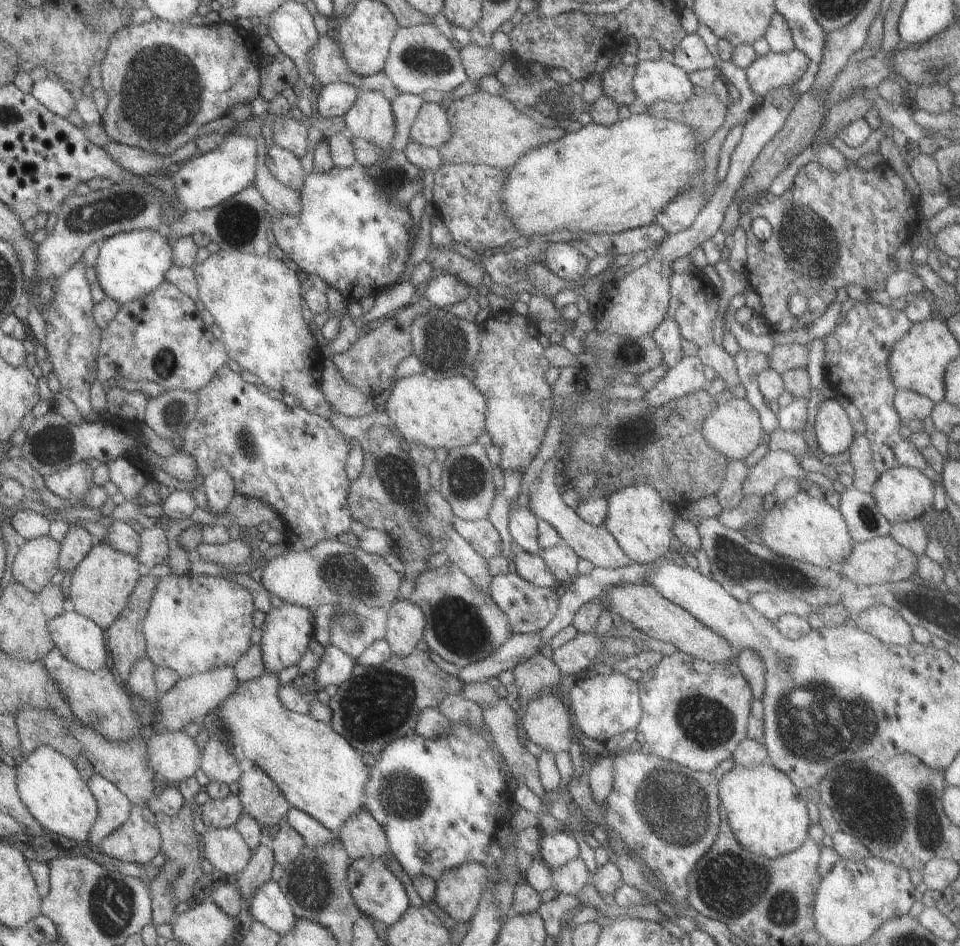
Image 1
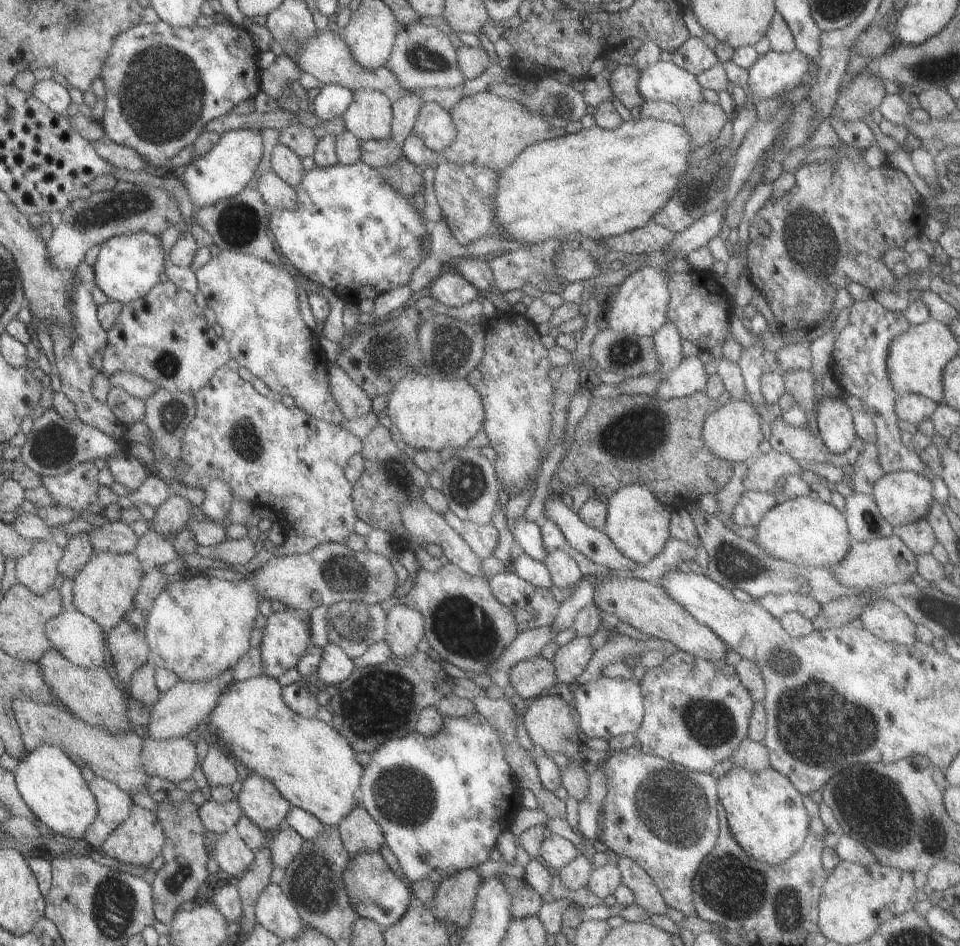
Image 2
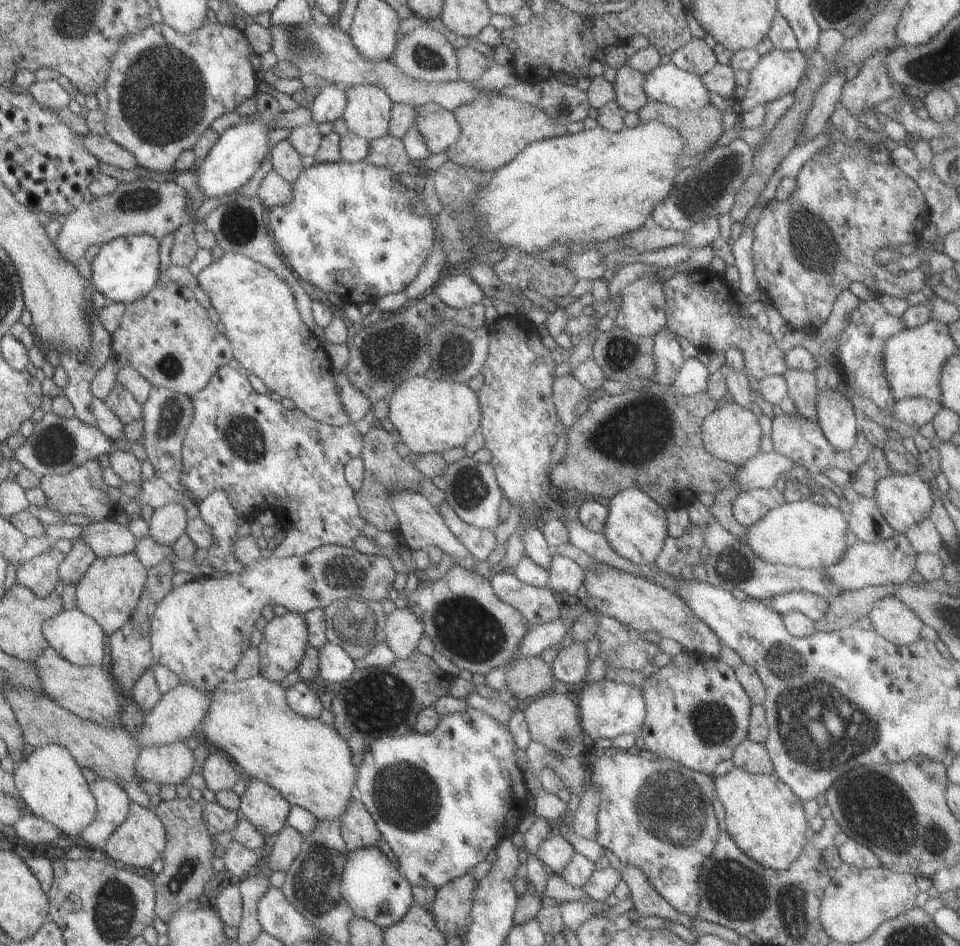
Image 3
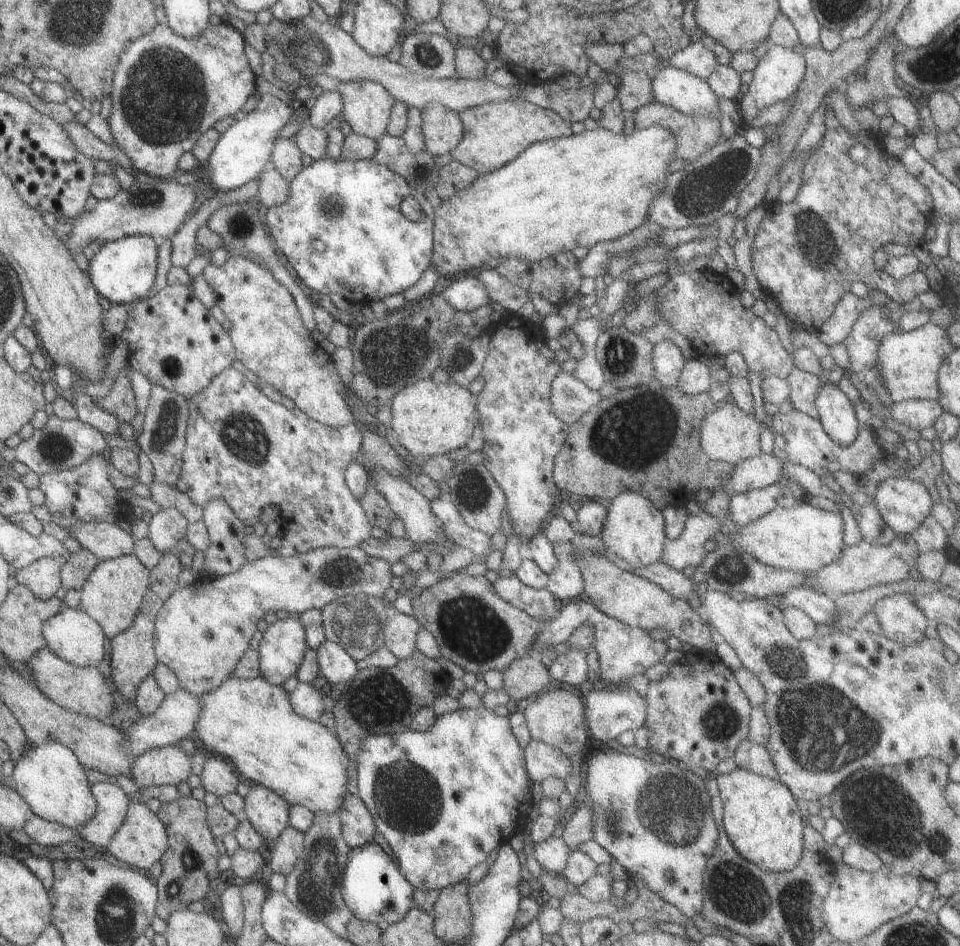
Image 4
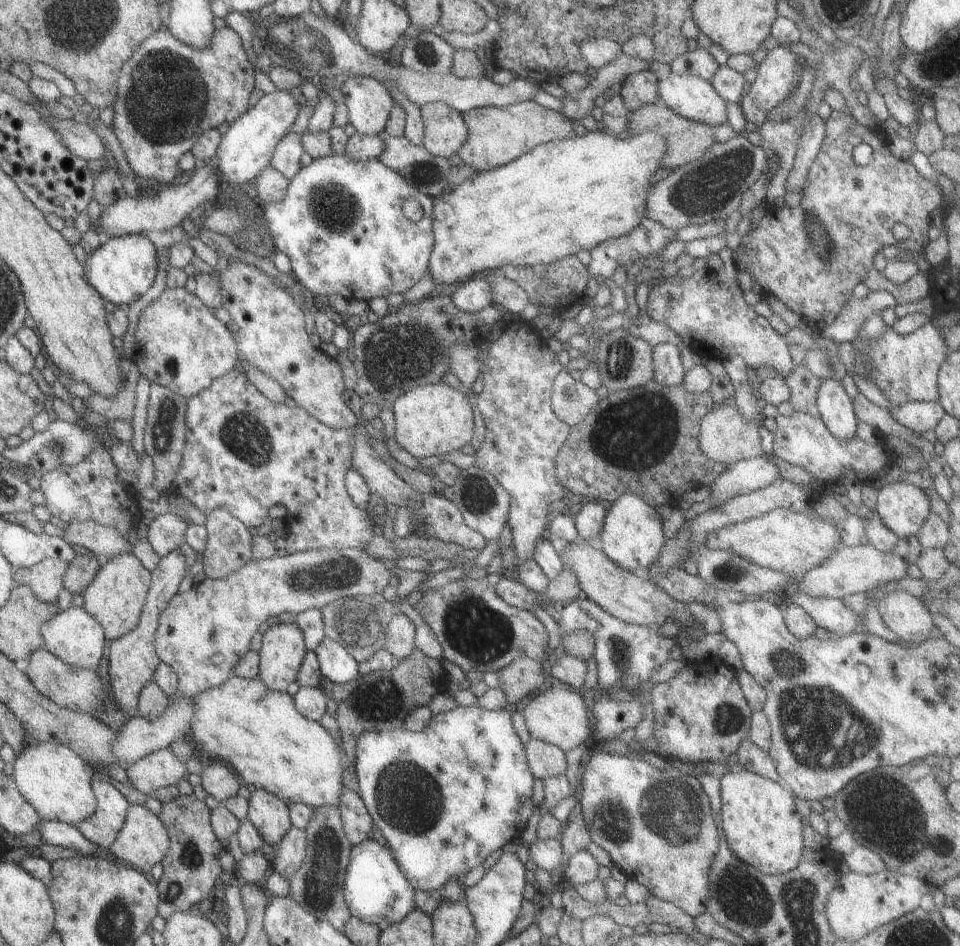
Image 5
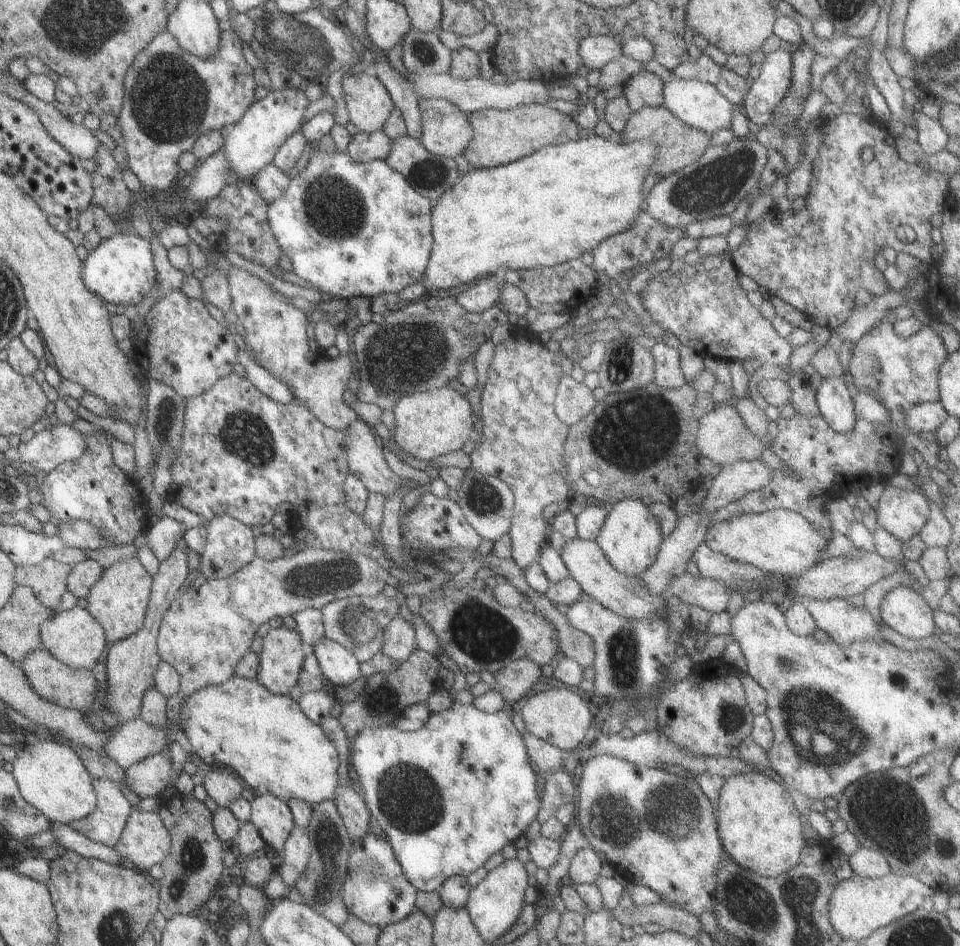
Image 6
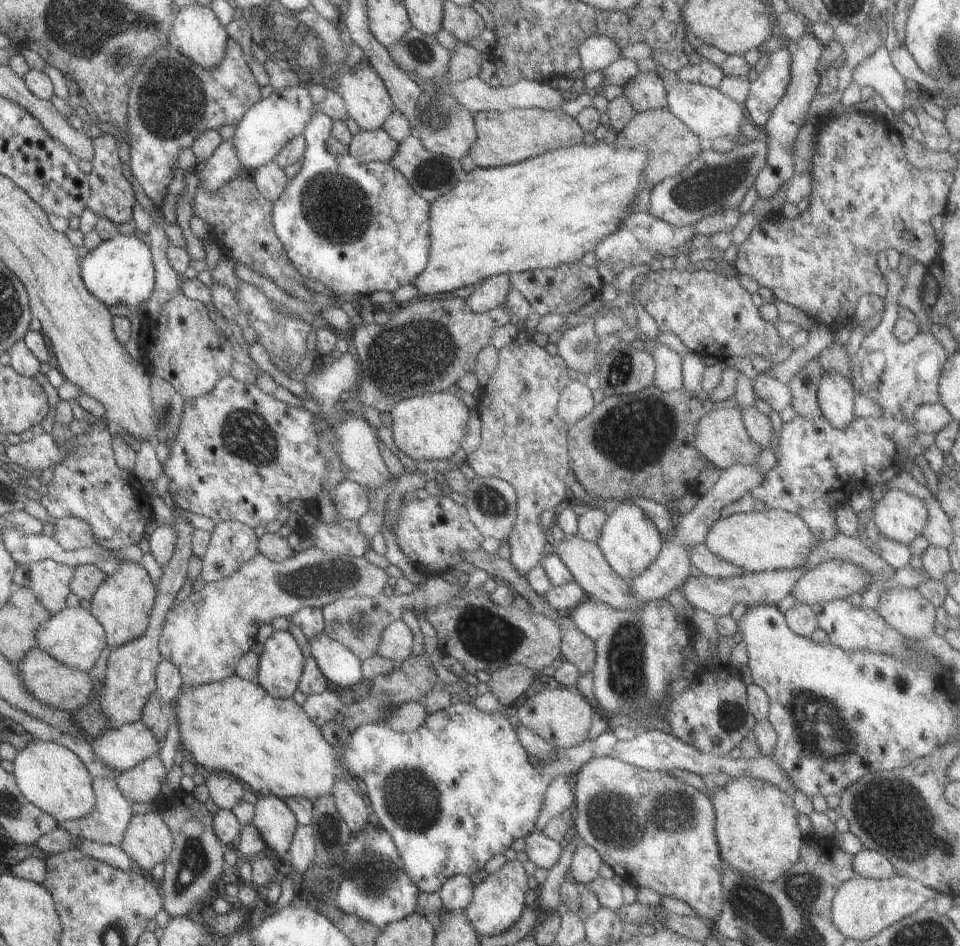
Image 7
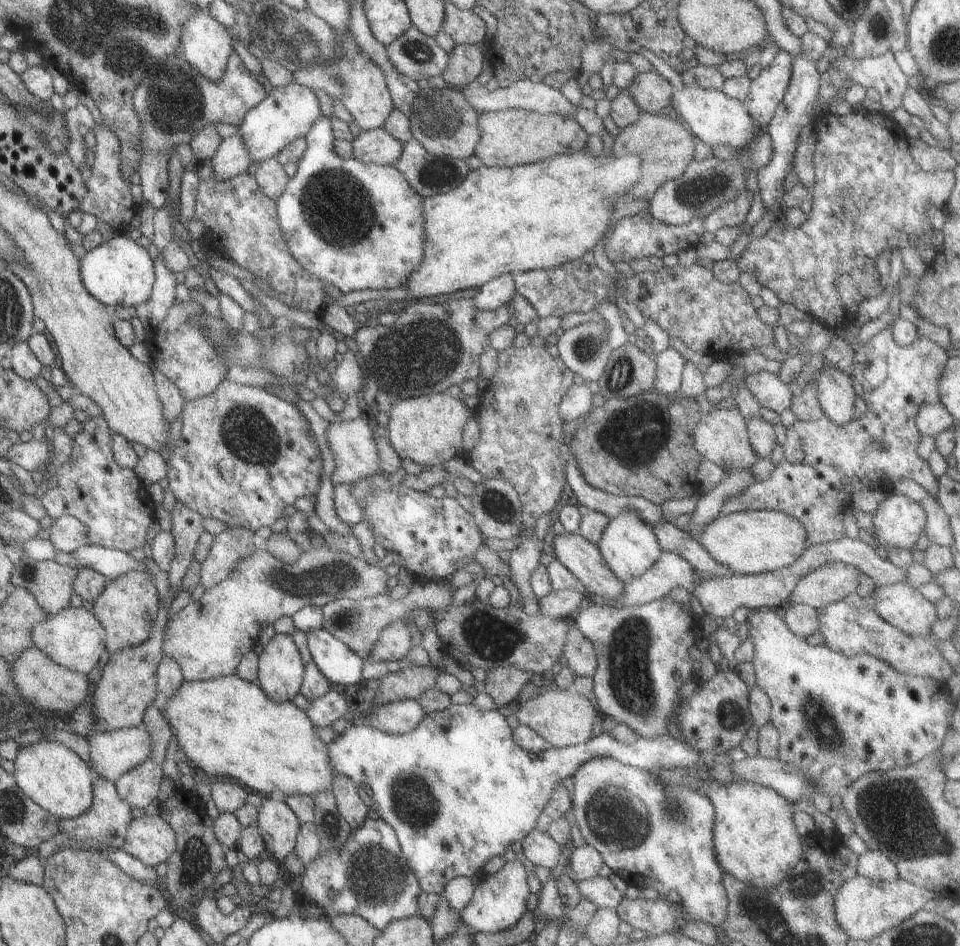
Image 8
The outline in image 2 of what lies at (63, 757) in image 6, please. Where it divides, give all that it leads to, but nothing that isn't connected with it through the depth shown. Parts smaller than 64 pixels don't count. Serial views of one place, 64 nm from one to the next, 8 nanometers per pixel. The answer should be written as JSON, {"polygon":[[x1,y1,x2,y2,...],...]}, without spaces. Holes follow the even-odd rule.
{"polygon":[[42,745,23,754,23,759,13,773,18,792,31,810,32,817,52,831,53,836,62,835,83,842,85,832,95,821,97,802,81,773,81,768,62,748]]}

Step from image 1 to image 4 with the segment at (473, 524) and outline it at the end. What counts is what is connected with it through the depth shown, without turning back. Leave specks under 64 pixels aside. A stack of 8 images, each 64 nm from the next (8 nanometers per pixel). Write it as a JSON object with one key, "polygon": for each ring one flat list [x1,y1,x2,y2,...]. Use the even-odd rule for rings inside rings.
{"polygon":[[438,497,430,501,430,506,443,533,456,544,457,548,460,546,469,548,476,559,490,554,491,536,478,529,470,528,448,497]]}

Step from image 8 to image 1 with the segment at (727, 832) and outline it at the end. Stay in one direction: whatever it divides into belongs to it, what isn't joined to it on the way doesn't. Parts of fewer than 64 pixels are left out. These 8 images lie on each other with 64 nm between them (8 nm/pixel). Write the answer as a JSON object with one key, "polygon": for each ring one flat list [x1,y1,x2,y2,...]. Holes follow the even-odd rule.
{"polygon":[[764,763,754,768,734,765,719,780,718,790,736,840,751,853,775,859,800,848,809,836,812,822,805,792,772,765]]}

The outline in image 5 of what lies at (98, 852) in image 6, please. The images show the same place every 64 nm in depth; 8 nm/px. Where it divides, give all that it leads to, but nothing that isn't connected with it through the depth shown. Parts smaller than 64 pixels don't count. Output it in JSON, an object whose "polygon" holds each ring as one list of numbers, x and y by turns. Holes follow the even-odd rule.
{"polygon":[[39,820,39,825,36,829,40,830,40,834,42,834,46,844,72,848,80,855,94,856,101,849,98,845,84,838,75,825,60,821]]}

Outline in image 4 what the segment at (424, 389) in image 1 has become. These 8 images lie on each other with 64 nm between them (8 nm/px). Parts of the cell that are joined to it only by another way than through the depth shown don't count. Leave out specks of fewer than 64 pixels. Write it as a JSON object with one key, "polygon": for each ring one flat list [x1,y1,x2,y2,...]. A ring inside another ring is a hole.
{"polygon":[[434,379,416,381,413,385,406,386,392,397,391,427,394,430,393,442,400,451,408,453,411,458,431,457,432,455,446,455,457,448,466,446,472,437,472,431,479,419,477,411,477,396,459,384,448,381,440,383]]}

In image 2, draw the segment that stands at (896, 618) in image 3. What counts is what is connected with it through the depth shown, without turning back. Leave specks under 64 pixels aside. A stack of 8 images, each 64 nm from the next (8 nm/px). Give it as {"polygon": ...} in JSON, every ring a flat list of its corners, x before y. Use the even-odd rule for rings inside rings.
{"polygon":[[878,599,859,616,863,628,883,641,910,646,916,641,917,624,893,602]]}

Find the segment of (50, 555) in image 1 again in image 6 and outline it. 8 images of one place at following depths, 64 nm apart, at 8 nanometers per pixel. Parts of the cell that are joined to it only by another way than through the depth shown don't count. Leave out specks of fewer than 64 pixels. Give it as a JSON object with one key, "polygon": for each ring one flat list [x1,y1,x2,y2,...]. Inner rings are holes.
{"polygon":[[47,558,35,565,17,565,14,582,29,586,36,598,51,611,58,612,62,594,67,590,67,576,73,566]]}

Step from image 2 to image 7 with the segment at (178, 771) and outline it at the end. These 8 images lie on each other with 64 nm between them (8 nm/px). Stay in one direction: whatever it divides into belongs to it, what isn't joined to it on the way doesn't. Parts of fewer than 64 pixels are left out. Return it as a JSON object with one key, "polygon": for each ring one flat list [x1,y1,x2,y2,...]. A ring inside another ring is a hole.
{"polygon":[[159,753,153,754,115,778,118,790,133,804,157,803,160,786,166,779,166,767]]}

